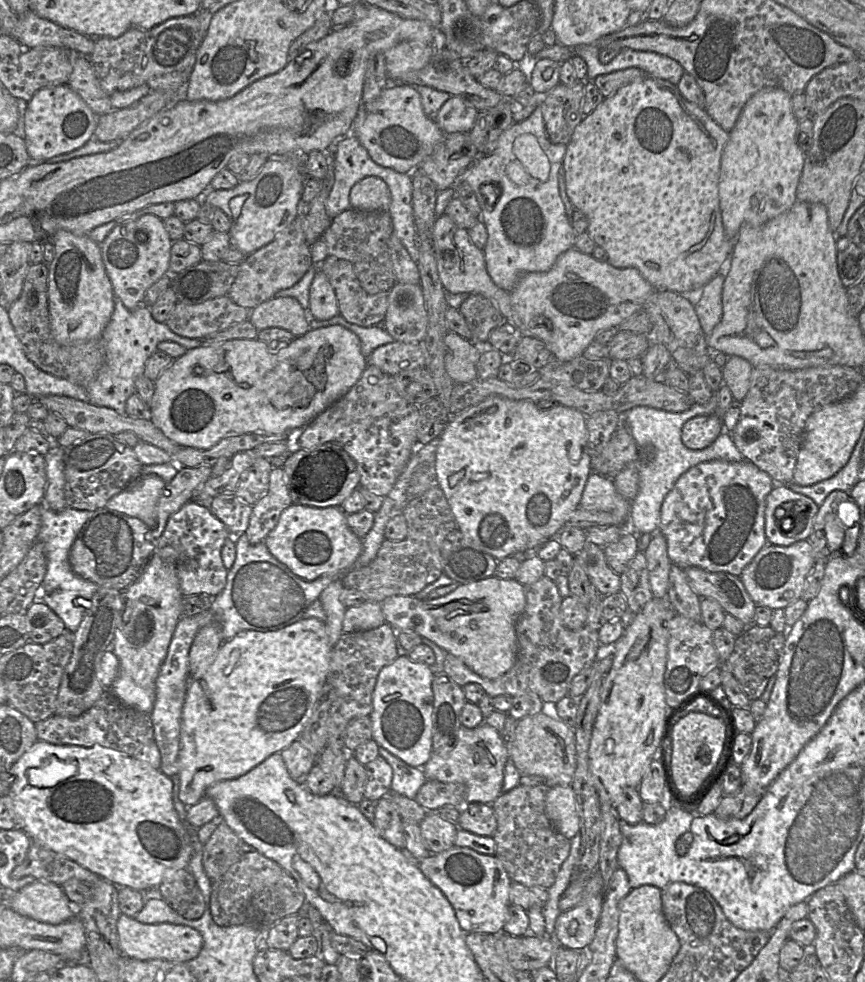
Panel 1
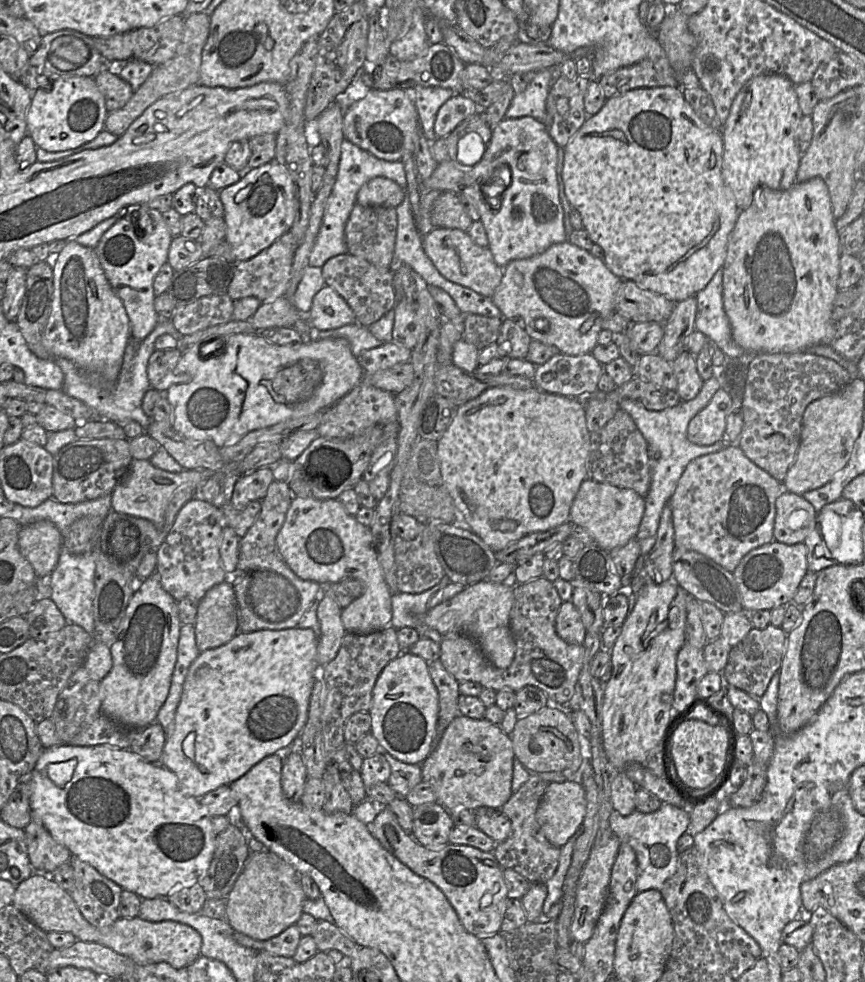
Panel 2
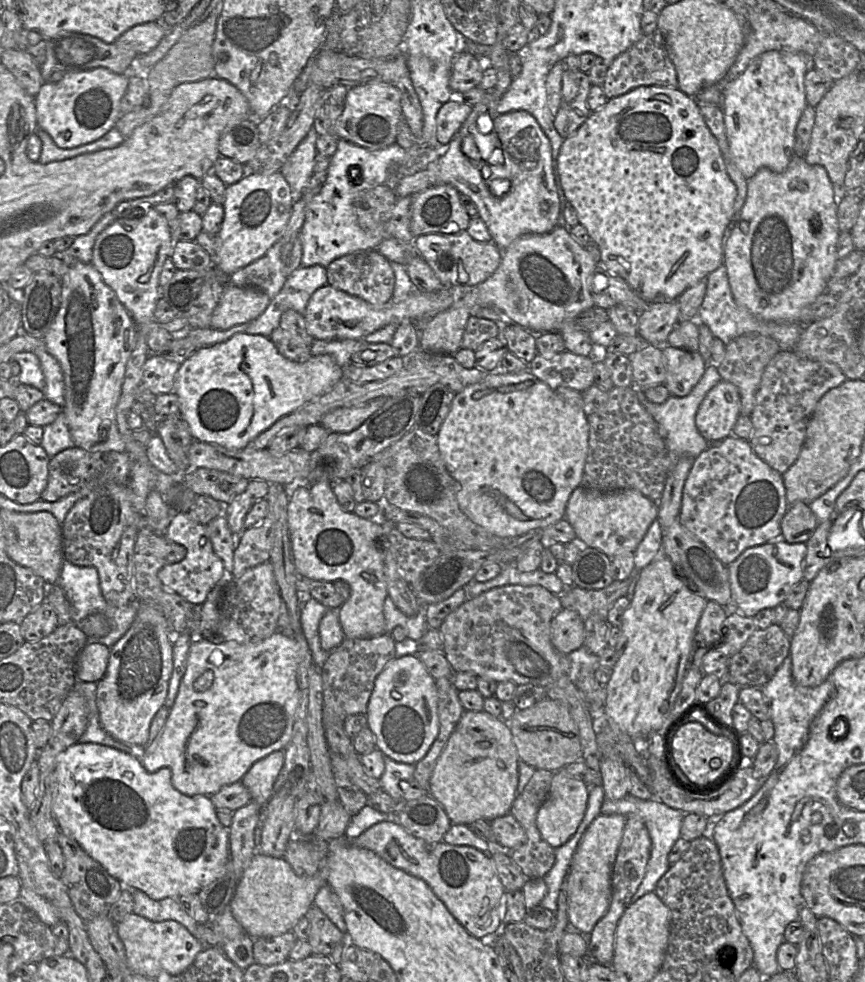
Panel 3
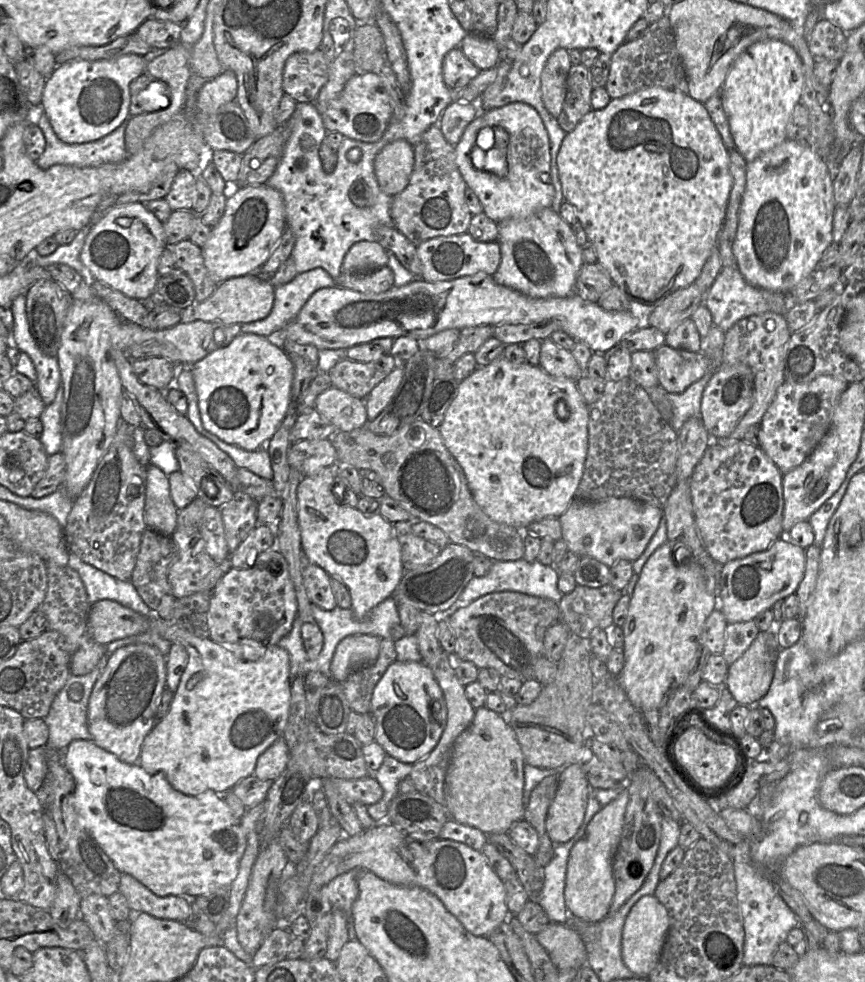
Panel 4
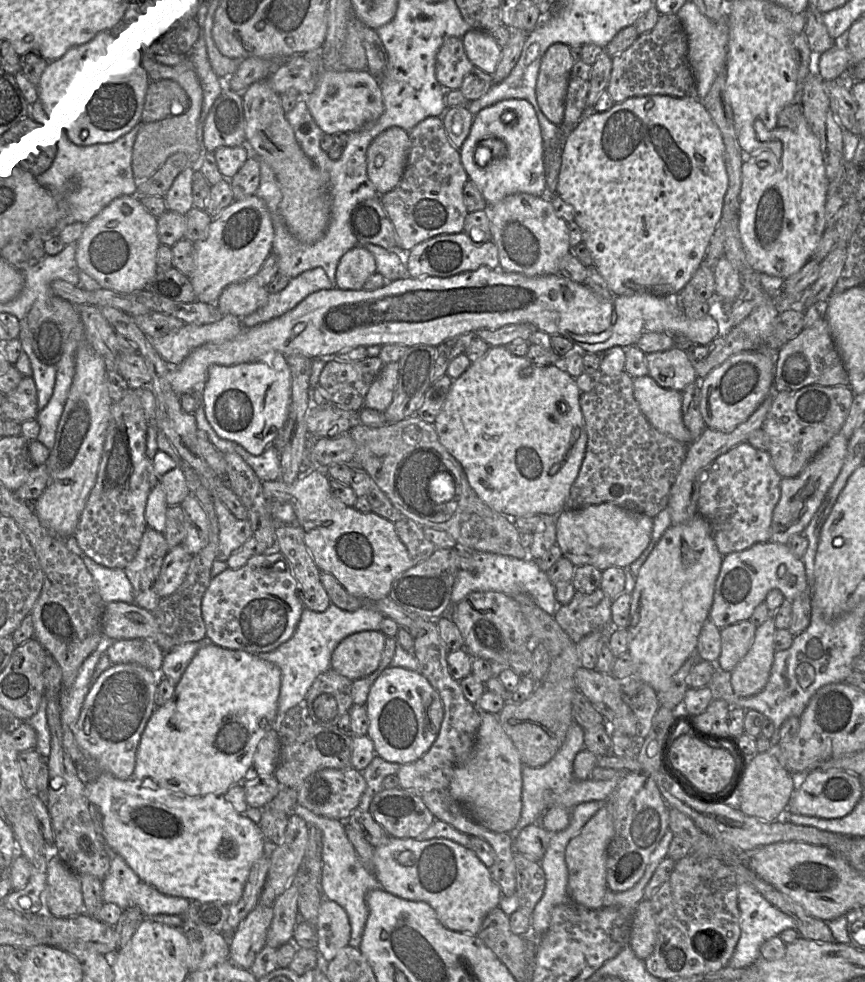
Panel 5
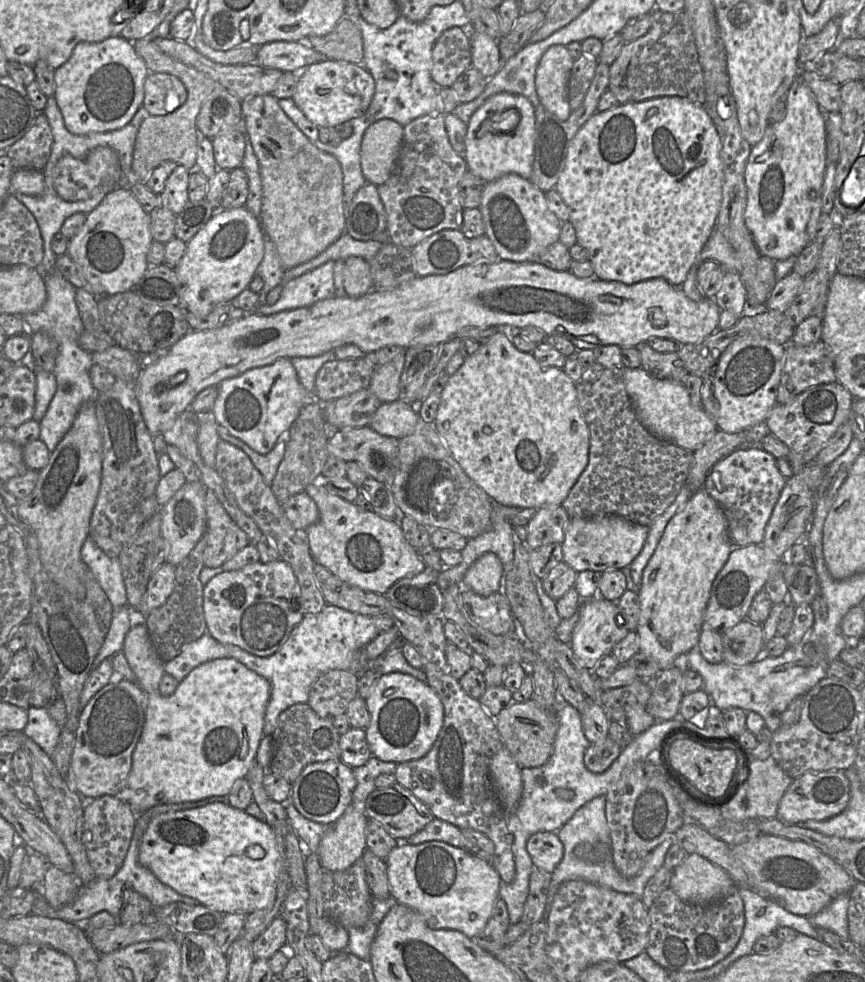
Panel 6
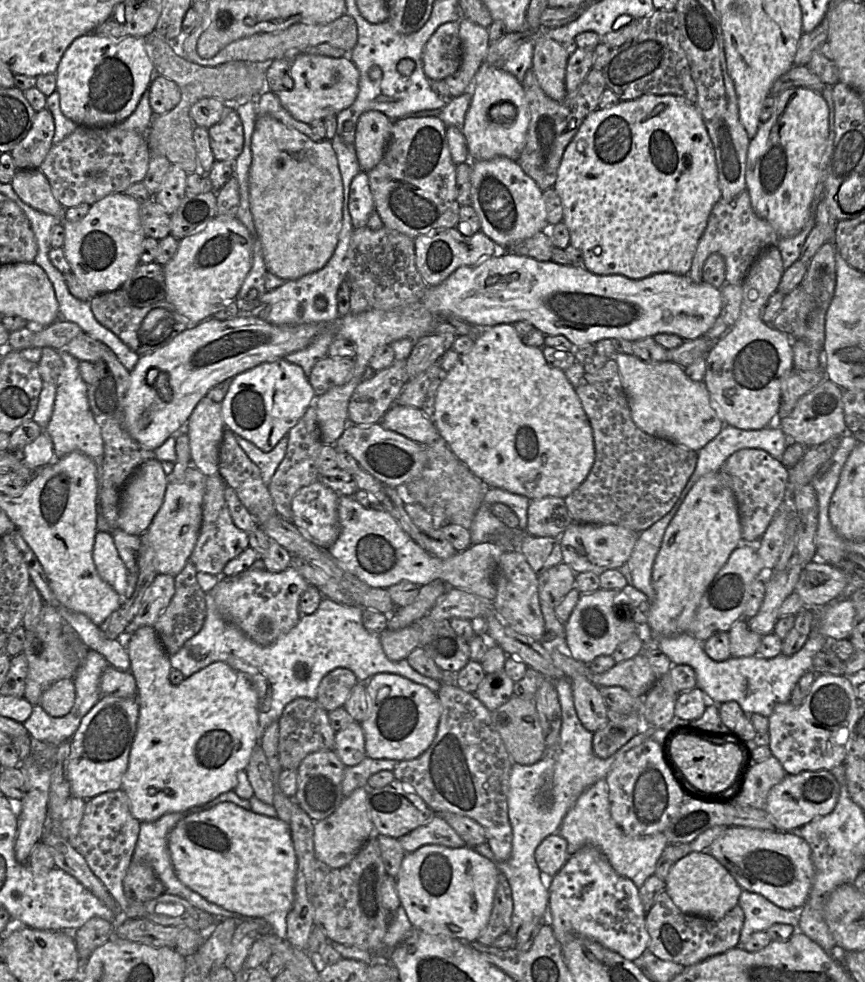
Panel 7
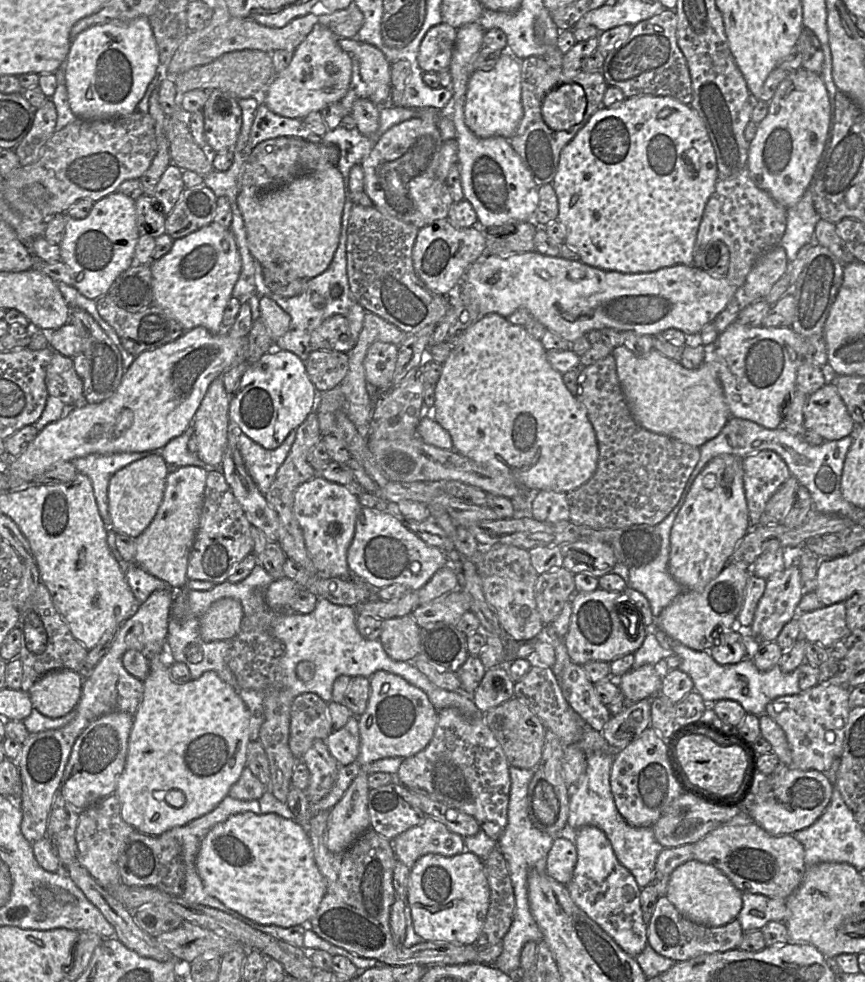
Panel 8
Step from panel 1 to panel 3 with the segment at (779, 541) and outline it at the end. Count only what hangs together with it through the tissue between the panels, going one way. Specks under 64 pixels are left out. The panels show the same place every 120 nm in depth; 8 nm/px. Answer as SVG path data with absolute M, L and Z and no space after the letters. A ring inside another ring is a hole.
M804 502L789 505L781 521L781 538L788 543L806 543L813 535L818 520Z

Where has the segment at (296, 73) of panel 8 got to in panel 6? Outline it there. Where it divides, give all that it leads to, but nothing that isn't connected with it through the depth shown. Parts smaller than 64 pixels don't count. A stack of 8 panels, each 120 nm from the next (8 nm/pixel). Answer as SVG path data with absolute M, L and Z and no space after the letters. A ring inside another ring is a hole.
M323 59L298 73L293 101L318 128L333 128L366 112L375 93L372 75L363 65Z

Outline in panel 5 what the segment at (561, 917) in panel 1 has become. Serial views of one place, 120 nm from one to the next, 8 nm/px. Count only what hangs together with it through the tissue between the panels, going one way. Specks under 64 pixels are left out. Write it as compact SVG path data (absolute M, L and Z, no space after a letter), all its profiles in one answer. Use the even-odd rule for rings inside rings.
M605 805L590 818L580 834L571 839L565 850L565 862L568 870L567 893L571 900L588 909L603 907L603 899L607 890L606 859L607 848L614 836L611 814Z

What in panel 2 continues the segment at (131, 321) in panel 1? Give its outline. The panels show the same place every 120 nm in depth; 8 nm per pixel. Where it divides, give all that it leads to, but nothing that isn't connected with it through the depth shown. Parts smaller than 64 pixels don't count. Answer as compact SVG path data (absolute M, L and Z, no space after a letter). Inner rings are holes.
M171 320L160 321L155 329L136 345L130 370L121 370L117 381L112 385L105 384L93 372L80 369L66 359L57 358L55 363L60 368L64 377L63 392L97 411L102 418L115 422L118 425L126 425L130 421L136 421L141 424L145 433L152 422L152 419L142 409L143 398L151 388L147 376L147 365L150 356L155 351L155 340L164 334L173 336L177 341L184 336L175 329Z

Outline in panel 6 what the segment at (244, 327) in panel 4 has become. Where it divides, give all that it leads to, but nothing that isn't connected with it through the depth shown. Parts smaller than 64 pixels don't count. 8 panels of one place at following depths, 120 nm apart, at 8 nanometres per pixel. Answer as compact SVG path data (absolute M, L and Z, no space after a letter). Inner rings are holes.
M328 261L290 280L283 285L281 295L274 305L259 306L255 312L269 316L283 311L309 307L318 301L335 297L334 266L335 261Z

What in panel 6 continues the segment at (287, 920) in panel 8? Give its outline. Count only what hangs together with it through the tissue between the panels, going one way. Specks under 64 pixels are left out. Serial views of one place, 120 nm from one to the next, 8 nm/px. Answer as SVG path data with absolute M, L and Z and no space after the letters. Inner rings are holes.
M222 802L153 817L141 839L139 862L177 893L194 898L198 903L223 914L250 914L264 908L272 898L277 877L282 871L282 856L271 826L249 815L245 810ZM252 844L258 844L264 849L264 857L254 859L248 855L247 848Z

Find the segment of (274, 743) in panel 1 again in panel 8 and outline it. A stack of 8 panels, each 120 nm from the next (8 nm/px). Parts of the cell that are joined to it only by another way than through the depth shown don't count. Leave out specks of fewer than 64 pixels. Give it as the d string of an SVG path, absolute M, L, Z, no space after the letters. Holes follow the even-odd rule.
M165 648L163 653L146 657L149 659L150 670L147 677L143 680L143 695L133 717L125 766L119 777L115 794L121 804L122 819L141 833L157 836L171 828L185 826L192 820L212 811L228 795L230 787L238 780L242 770L246 767L247 748L250 742L250 722L249 711L243 700L233 687L223 681L216 672L206 671L197 679L191 679L186 683L179 684L173 682L170 678L169 666L172 661L168 657L167 648Z

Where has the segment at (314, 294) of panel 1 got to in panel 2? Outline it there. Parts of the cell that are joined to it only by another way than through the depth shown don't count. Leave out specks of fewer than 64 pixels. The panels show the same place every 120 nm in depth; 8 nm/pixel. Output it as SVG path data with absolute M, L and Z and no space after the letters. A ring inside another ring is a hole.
M328 285L314 296L308 320L316 330L332 330L356 323L356 316L335 289Z

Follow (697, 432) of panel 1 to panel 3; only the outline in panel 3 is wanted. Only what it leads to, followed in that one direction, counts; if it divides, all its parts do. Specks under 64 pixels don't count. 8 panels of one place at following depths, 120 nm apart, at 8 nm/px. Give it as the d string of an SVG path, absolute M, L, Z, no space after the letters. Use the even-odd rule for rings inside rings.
M721 380L705 396L695 416L695 426L709 443L717 443L732 435L741 414L738 388Z

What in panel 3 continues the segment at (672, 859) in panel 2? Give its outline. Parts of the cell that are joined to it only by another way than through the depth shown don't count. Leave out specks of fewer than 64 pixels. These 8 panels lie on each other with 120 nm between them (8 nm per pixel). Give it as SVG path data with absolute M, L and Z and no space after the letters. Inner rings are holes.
M627 795L623 799L616 801L604 799L601 806L601 814L623 816L636 814L641 818L649 832L651 839L650 857L646 865L644 878L631 899L632 903L646 893L655 891L658 881L670 868L668 855L674 843L680 838L680 830L685 814L665 805L656 798L652 798L650 800L642 800L631 795Z

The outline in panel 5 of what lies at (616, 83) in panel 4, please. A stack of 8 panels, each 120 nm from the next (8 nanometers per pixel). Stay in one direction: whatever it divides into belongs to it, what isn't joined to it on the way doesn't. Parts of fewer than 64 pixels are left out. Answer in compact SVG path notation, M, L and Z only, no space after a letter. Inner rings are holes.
M660 14L650 32L639 35L631 46L612 57L611 76L606 90L614 103L649 95L697 98L696 80L687 52L687 35L678 16Z

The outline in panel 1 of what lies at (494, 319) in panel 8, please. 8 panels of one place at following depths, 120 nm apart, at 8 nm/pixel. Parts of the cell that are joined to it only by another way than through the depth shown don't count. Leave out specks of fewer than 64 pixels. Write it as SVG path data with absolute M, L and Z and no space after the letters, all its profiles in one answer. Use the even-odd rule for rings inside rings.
M503 396L489 397L478 405L453 416L439 439L435 464L437 482L448 501L458 529L477 548L490 554L498 561L516 552L541 548L550 539L557 539L559 536L557 532L579 507L583 489L591 474L587 418L582 412L562 405L542 409L532 400L511 400Z

